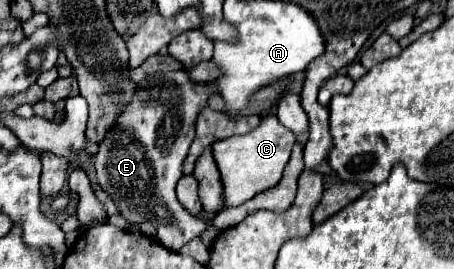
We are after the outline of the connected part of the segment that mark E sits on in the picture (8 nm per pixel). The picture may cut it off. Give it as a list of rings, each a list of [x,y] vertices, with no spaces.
[[[185,70],[177,72],[157,72],[153,76],[147,76],[137,84],[137,92],[133,94],[133,100],[115,116],[113,128],[105,134],[105,138],[99,144],[99,152],[95,156],[95,170],[97,170],[97,182],[99,186],[109,194],[109,198],[115,202],[117,212],[133,222],[143,224],[151,222],[157,228],[157,240],[161,246],[169,248],[171,252],[177,252],[183,244],[197,238],[207,224],[195,216],[191,216],[177,200],[175,186],[179,178],[183,176],[183,162],[187,158],[189,146],[195,138],[195,120],[199,110],[207,104],[209,94],[215,92],[211,84],[201,86],[189,80]]]

